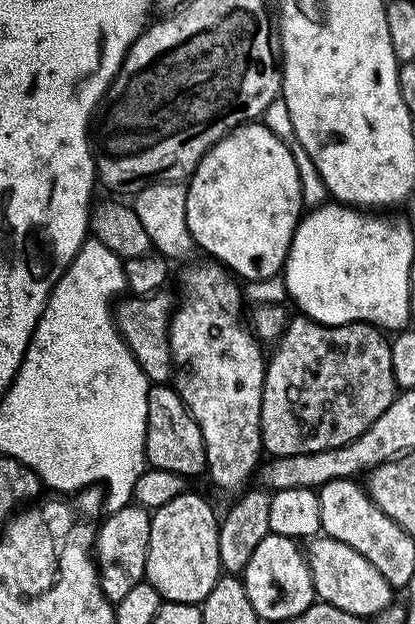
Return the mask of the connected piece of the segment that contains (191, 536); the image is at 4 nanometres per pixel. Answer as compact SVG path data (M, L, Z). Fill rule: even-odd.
M187 490L176 498L172 498L172 502L164 502L164 506L153 509L150 518L150 533L148 534L148 562L146 563L146 580L157 592L162 595L163 601L171 600L172 602L184 602L185 604L201 605L206 599L206 595L212 590L212 586L216 586L220 575L222 563L220 562L220 554L218 553L218 526L220 523L219 513L214 513L214 508L202 496L197 496L193 490Z

